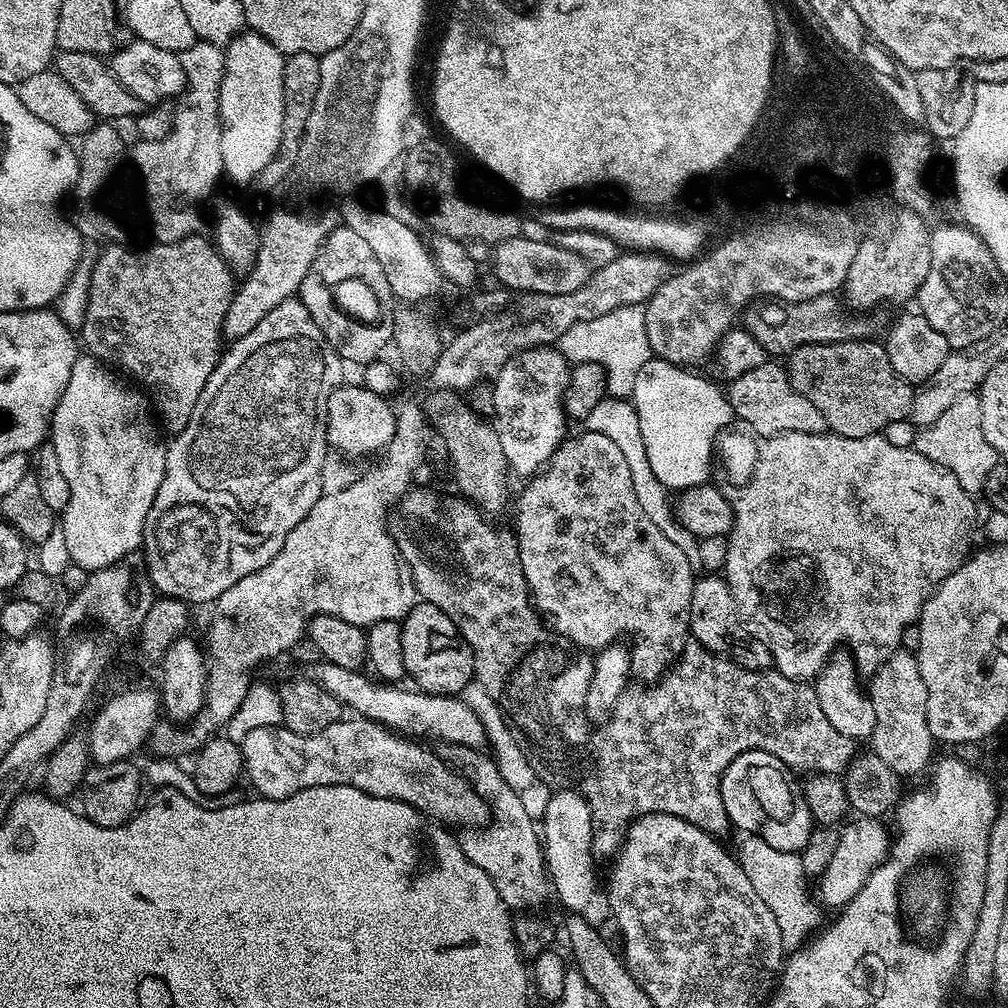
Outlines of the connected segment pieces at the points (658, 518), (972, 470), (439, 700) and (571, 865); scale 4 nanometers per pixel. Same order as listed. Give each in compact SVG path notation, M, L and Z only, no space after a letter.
M606 395L604 400L598 402L598 406L590 411L586 419L586 428L594 434L606 434L610 442L618 445L618 450L622 450L622 454L626 457L626 467L630 470L630 482L634 482L634 494L642 510L646 510L650 522L654 522L654 526L658 526L658 530L662 530L662 534L666 534L666 538L670 538L670 542L674 542L674 546L678 546L678 550L682 550L682 554L686 554L688 560L695 562L698 558L698 541L690 534L690 530L686 530L676 521L673 505L670 503L670 498L669 500L667 498L669 495L650 470L646 448L642 446L642 430L638 426L636 406L631 399Z
M976 392L962 394L962 398L955 400L935 422L923 425L916 433L914 447L927 460L934 462L937 468L954 474L954 478L958 478L958 486L962 486L962 490L973 494L983 493L990 470L994 470L994 466L1002 460L1002 457L994 450L994 446L986 442L986 430L982 430L982 402Z
M322 660L310 670L311 679L331 694L339 703L355 712L355 715L382 724L386 728L410 736L428 734L445 743L465 748L481 749L487 743L483 720L470 710L461 697L434 695L414 688L404 690L394 684L376 681L353 668L335 666Z
M564 788L552 794L540 818L545 871L551 891L556 891L561 906L569 908L569 913L587 913L596 896L596 856L592 850L593 826L589 804L575 789Z

